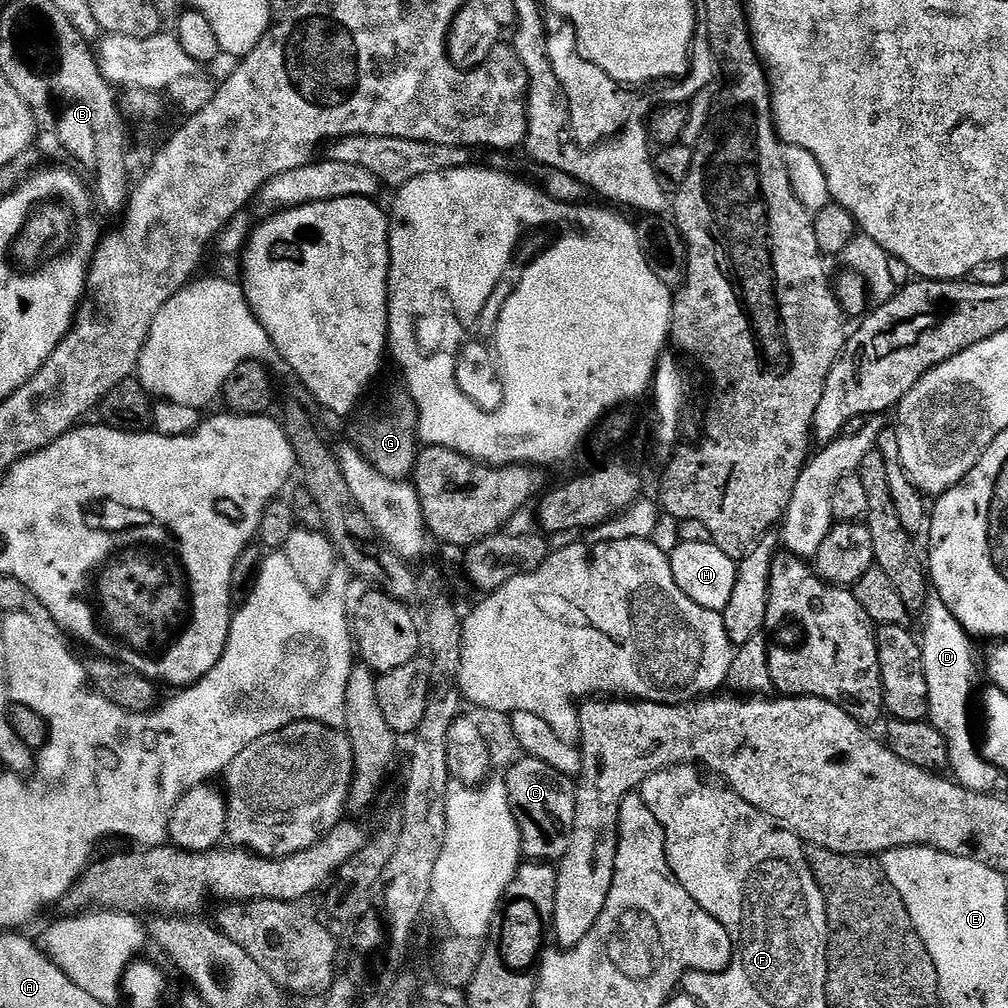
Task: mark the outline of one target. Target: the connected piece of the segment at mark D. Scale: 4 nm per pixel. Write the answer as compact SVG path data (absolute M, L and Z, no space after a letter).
M929 595L922 613L924 632L920 634L923 674L928 694L928 722L946 740L948 768L957 783L972 792L993 793L1000 770L984 759L974 746L970 730L970 694L974 686L974 654L971 635L965 631L939 596Z

